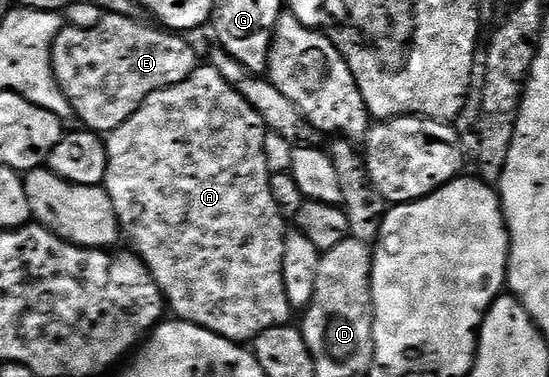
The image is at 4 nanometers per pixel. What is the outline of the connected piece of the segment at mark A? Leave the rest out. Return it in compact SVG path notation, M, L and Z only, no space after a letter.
M198 66L182 82L178 82L169 88L158 90L142 102L142 106L130 119L122 122L112 132L107 133L108 161L106 162L106 178L103 187L110 194L110 202L114 202L114 210L120 219L120 227L123 235L132 239L131 247L144 261L145 266L152 272L153 278L160 287L167 307L173 317L190 322L194 326L202 326L214 334L218 334L227 340L237 342L251 342L255 340L262 330L272 330L274 326L282 326L289 323L294 316L294 309L286 298L286 286L284 285L284 270L286 267L286 240L284 244L284 225L286 219L280 213L279 204L271 193L272 173L268 171L266 162L266 150L264 149L264 135L266 129L262 118L238 94L218 70L210 66Z

